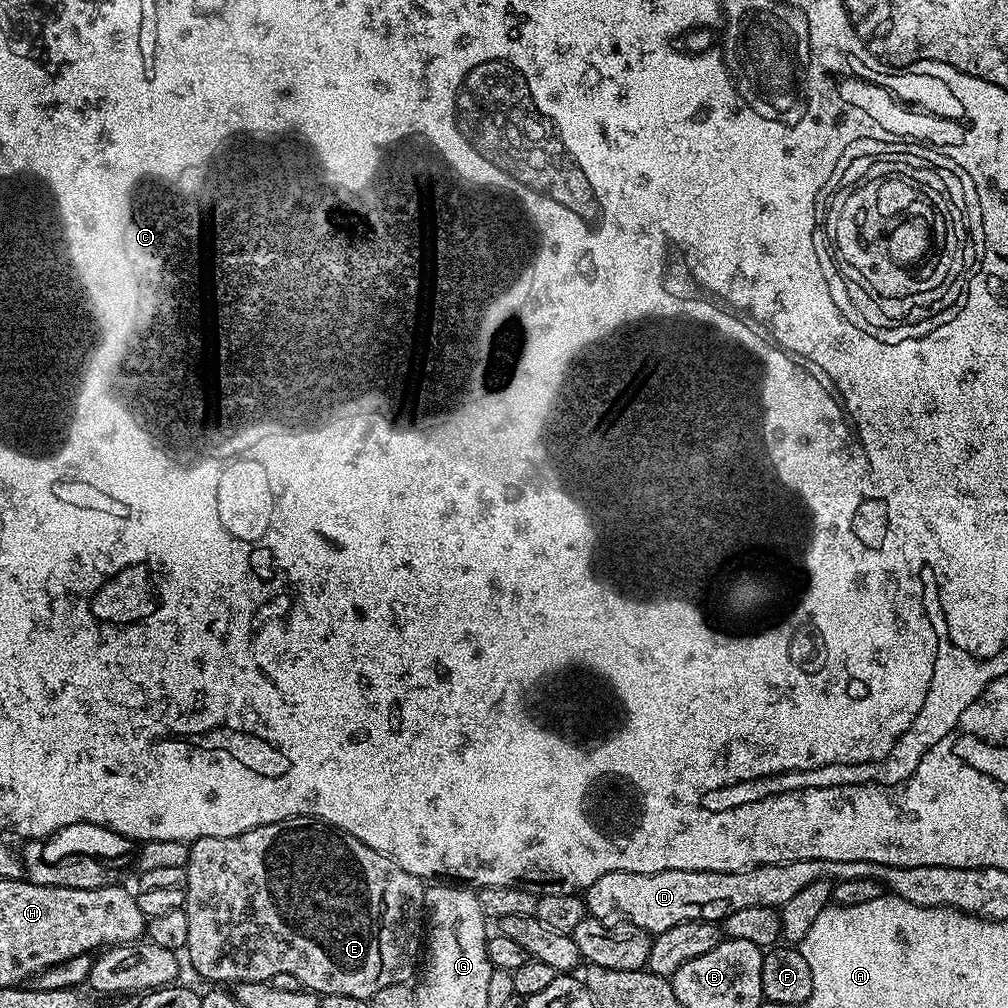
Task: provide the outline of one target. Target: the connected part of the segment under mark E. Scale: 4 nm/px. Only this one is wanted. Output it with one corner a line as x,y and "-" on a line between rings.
299,816
258,826
254,830
246,830
230,838
198,838
188,844
188,862
183,870
186,874
186,898
183,910
190,922
186,955
192,963
193,970
202,979
212,980
208,982
213,985
235,986
246,982
271,982
274,974
294,974
294,978
298,978
301,986
321,997
330,994
350,994
350,998
371,1001
372,996
378,994
378,990
383,990
385,986
409,983
417,975
418,965
422,960
422,933
426,928
425,881
402,870
402,866
398,866
396,860
391,860
386,854
366,846
366,842
341,832
331,824
316,820
312,816

